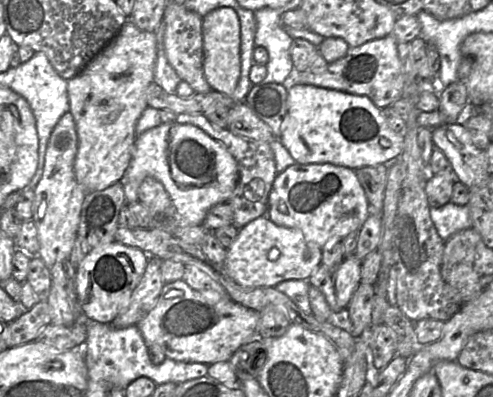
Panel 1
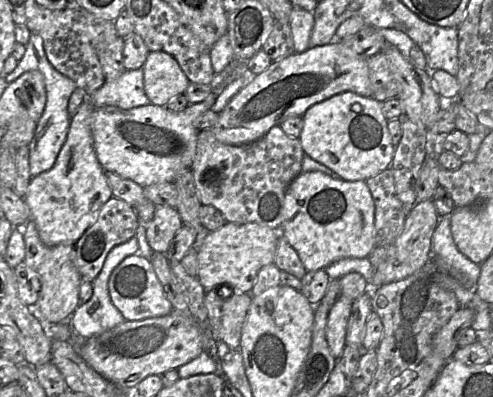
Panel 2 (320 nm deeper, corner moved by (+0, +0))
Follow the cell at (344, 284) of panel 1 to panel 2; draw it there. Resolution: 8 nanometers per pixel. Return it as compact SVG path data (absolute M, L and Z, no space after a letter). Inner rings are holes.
M341 296L329 311L326 339L332 355L339 359L346 346L346 333L353 300Z

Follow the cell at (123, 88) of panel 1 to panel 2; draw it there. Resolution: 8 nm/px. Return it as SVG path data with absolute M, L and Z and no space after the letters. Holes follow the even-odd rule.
M87 95L76 114L71 117L66 141L54 166L50 170L32 177L25 194L24 201L29 210L29 220L35 223L41 241L49 247L60 244L75 245L84 232L96 222L101 208L113 196L105 170L100 165L94 148L92 116L95 109L96 107Z

